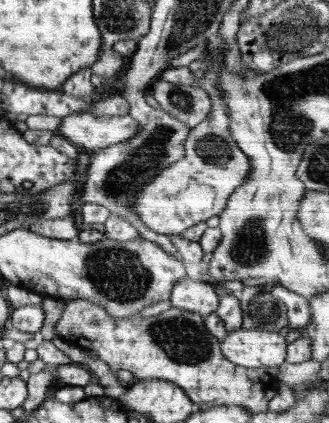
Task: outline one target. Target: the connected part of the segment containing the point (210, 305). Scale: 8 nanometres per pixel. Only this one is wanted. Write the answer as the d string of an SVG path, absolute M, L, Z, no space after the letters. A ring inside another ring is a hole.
M187 276L173 285L169 301L173 307L200 314L205 318L218 309L220 296L215 293L215 289L216 285L195 281Z

